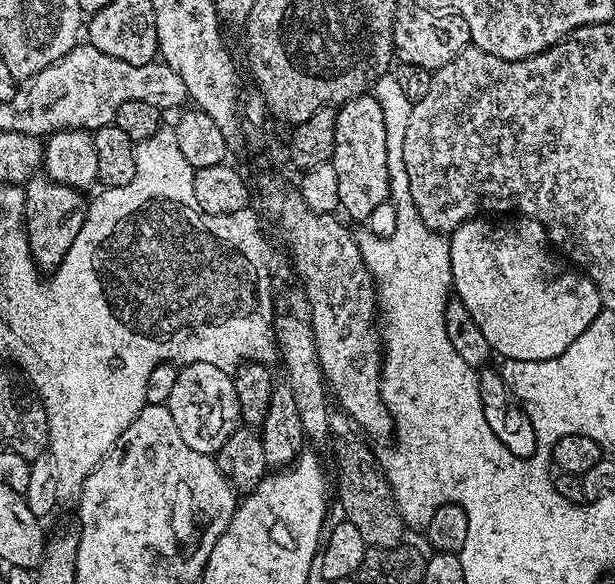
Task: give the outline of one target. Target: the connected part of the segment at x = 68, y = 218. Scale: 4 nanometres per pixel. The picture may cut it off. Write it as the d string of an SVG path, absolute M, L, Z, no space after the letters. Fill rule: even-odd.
M34 175L24 182L25 191L25 240L33 262L42 271L52 271L63 263L67 251L71 251L71 243L85 222L89 213L87 197L82 190L67 187L63 183L53 181L47 175Z

